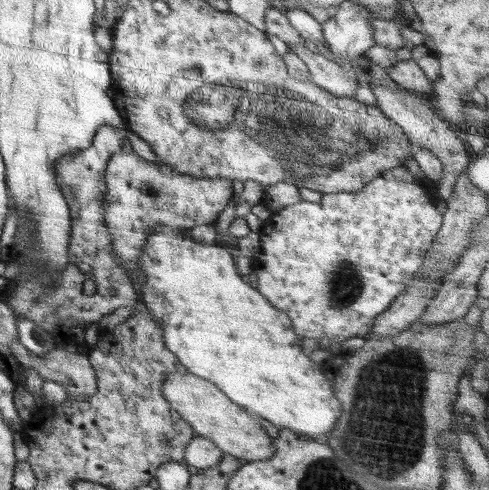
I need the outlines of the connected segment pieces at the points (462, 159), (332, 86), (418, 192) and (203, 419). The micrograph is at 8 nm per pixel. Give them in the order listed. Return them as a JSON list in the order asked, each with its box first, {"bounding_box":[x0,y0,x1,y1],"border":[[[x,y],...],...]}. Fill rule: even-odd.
[{"bounding_box":[369,64,471,201],"border":[[[371,64],[369,67],[369,86],[372,94],[376,96],[376,104],[378,109],[394,123],[398,124],[414,149],[427,148],[431,150],[438,160],[442,163],[443,176],[438,183],[438,194],[440,201],[445,201],[450,198],[455,190],[456,179],[458,175],[466,170],[471,162],[467,153],[467,143],[461,130],[452,126],[447,120],[444,120],[436,112],[430,113],[428,106],[414,102],[412,99],[407,99],[400,91],[390,77],[387,71],[381,66]]]},{"bounding_box":[289,46,358,96],"border":[[[289,46],[289,52],[293,52],[306,64],[311,80],[314,84],[331,92],[335,96],[354,96],[358,88],[358,79],[352,68],[342,68],[334,60],[314,53],[305,46]]]},{"bounding_box":[251,165,443,343],"border":[[[400,165],[396,168],[386,170],[378,178],[372,179],[364,185],[364,188],[356,192],[323,193],[320,202],[302,200],[296,202],[296,204],[285,206],[276,212],[272,212],[266,222],[262,224],[260,230],[263,254],[251,261],[251,266],[254,268],[253,271],[256,272],[256,278],[258,278],[256,290],[262,296],[266,296],[274,308],[278,308],[278,310],[285,312],[290,317],[292,328],[300,338],[315,338],[324,343],[330,343],[332,341],[341,342],[348,340],[353,336],[365,337],[373,325],[375,316],[388,310],[391,302],[394,302],[394,299],[400,293],[407,290],[409,282],[422,265],[424,252],[429,249],[435,238],[434,236],[436,236],[442,224],[443,215],[436,209],[436,205],[434,204],[434,196],[430,196],[428,192],[424,192],[414,182],[412,173],[404,165]]]},{"bounding_box":[161,374,274,460],"border":[[[167,374],[161,384],[162,396],[196,434],[209,438],[218,449],[242,460],[268,460],[274,456],[274,438],[260,426],[253,414],[234,404],[213,382],[194,374]]]}]

